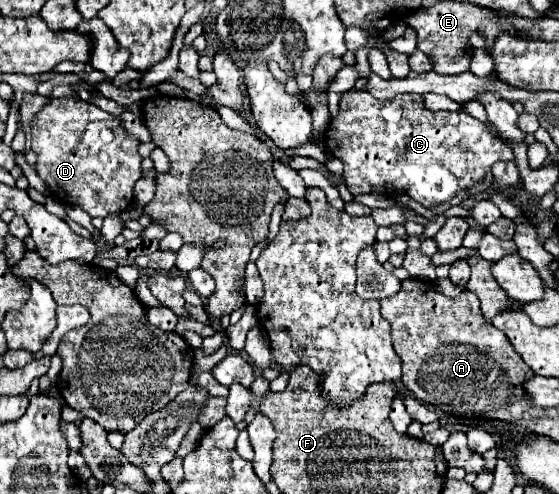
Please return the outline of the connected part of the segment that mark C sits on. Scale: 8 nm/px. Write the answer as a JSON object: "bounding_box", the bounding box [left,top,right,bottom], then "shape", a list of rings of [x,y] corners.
{"bounding_box":[326,90,514,208],"shape":[[[350,90],[342,94],[340,114],[330,122],[326,130],[326,146],[332,156],[344,164],[344,178],[352,194],[368,192],[404,192],[418,200],[426,208],[434,208],[448,202],[458,192],[474,186],[484,178],[486,168],[500,160],[514,160],[514,152],[508,144],[494,138],[486,124],[472,118],[466,112],[432,112],[424,106],[422,96],[402,94],[396,100],[374,100],[364,90]]]}

